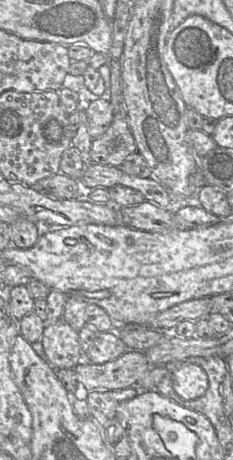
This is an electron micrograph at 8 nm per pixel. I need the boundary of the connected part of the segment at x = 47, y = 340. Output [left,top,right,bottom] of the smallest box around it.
[41,318,83,369]

